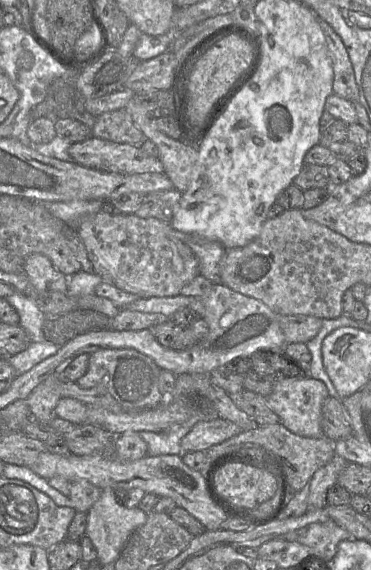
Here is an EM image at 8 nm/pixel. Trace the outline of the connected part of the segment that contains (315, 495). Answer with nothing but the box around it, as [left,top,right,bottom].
[308,456,347,510]

